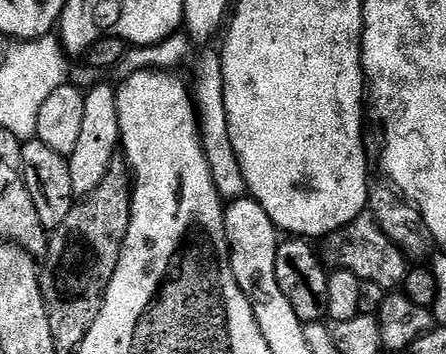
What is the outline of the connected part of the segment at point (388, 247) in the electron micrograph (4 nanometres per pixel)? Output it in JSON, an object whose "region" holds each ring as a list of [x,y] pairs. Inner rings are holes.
{"region":[[[360,212],[349,225],[326,235],[321,245],[323,264],[331,270],[348,270],[363,282],[381,284],[381,288],[389,292],[398,291],[402,287],[409,269],[409,260],[397,248],[397,244],[393,244],[393,240],[385,236],[381,224],[377,224],[371,213]]]}

